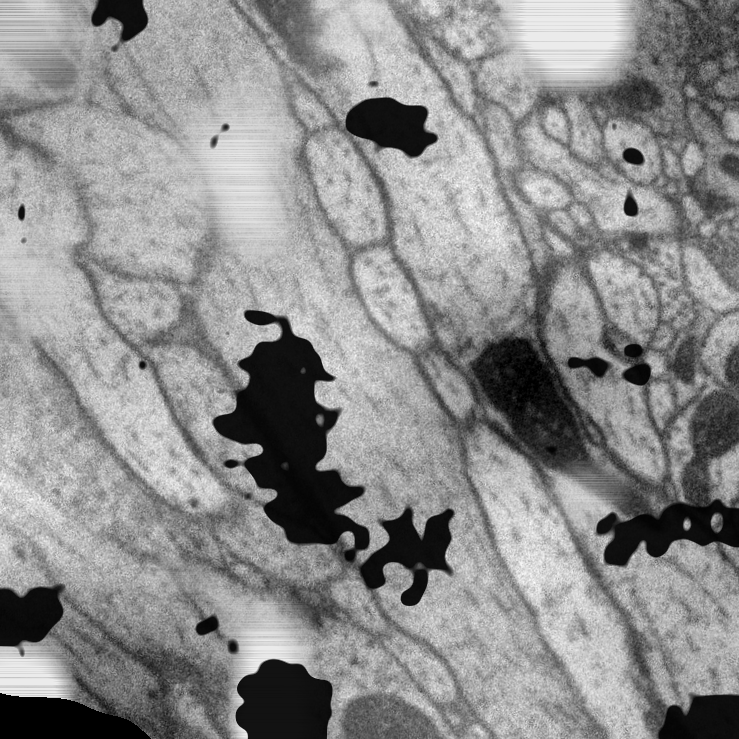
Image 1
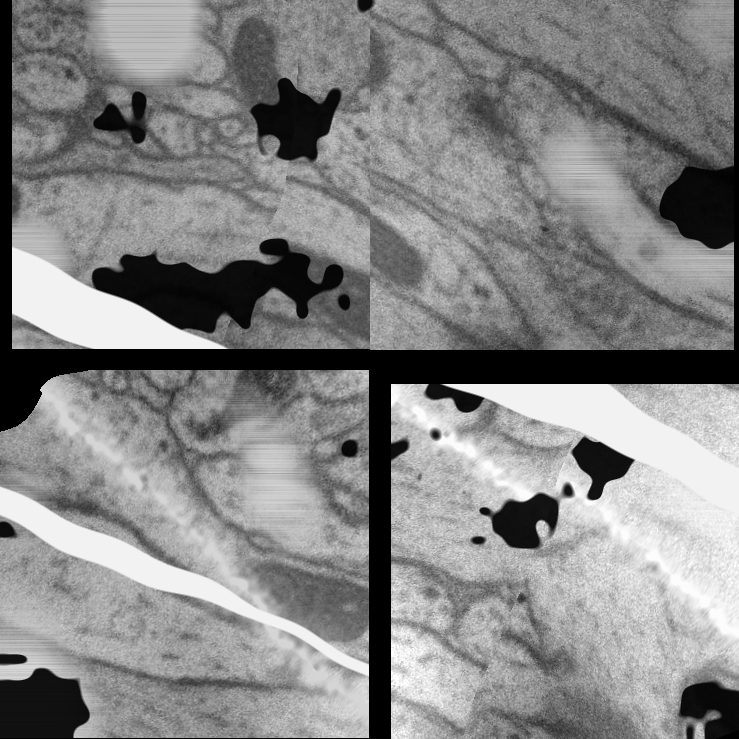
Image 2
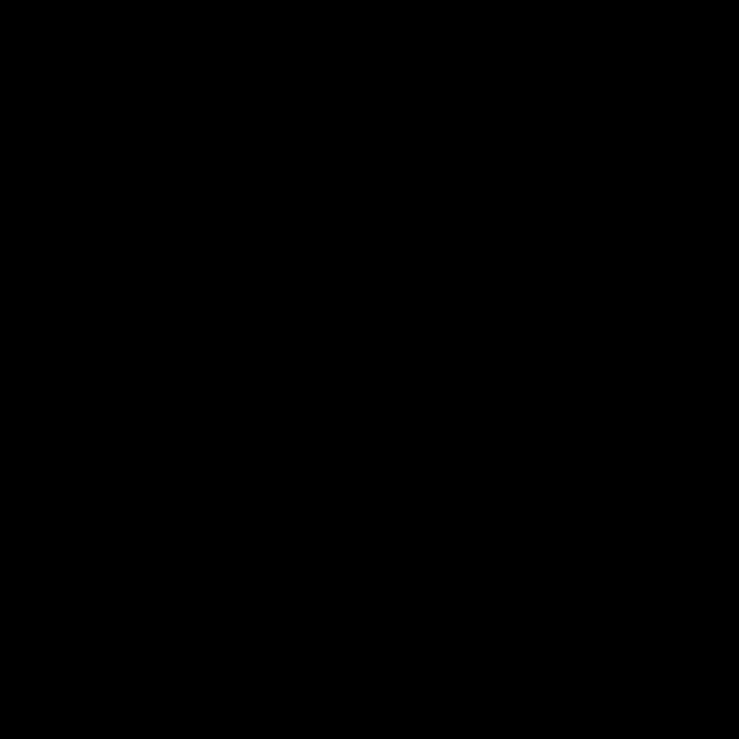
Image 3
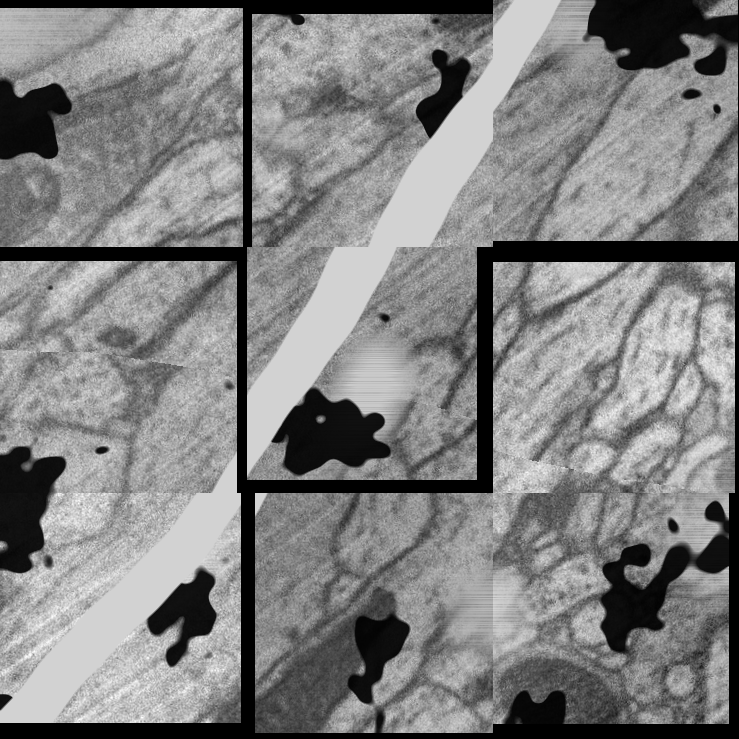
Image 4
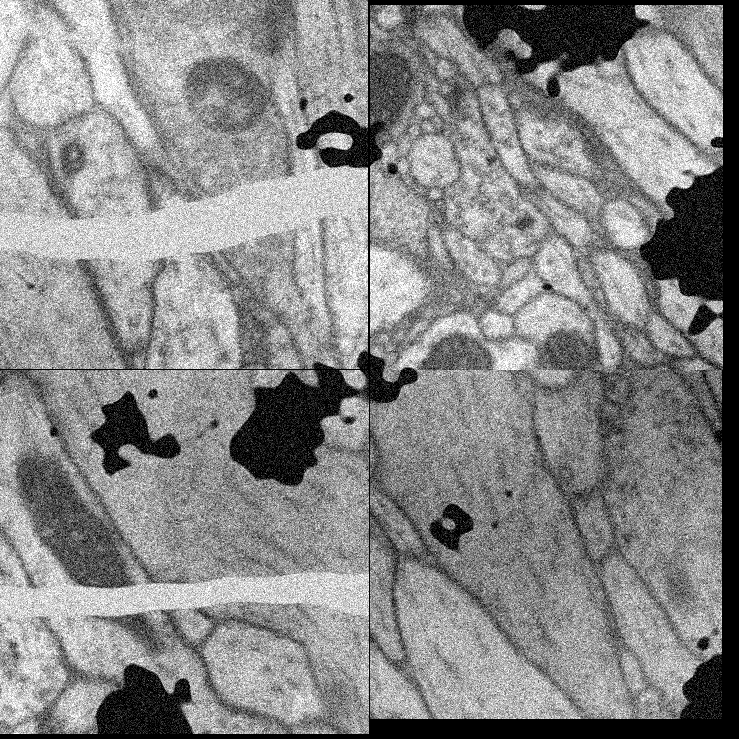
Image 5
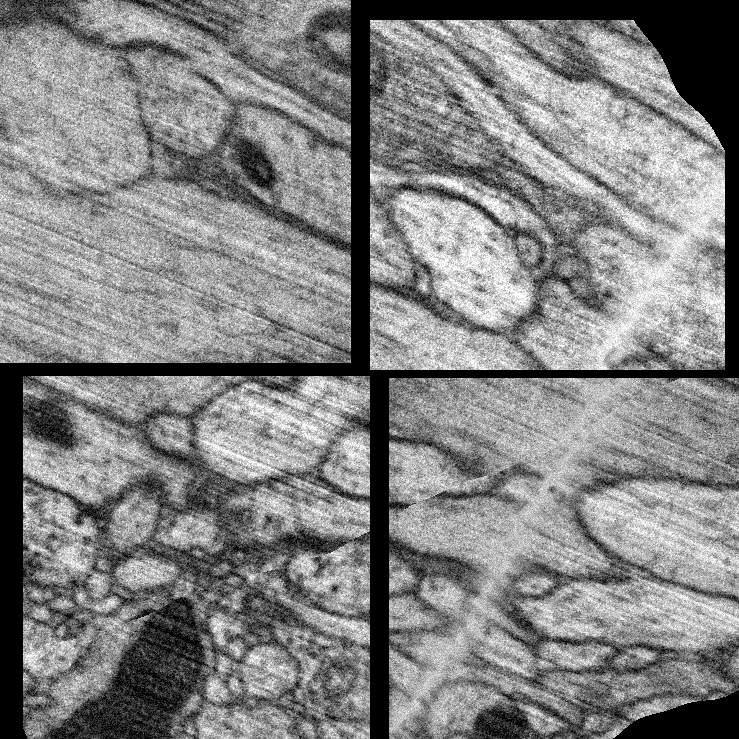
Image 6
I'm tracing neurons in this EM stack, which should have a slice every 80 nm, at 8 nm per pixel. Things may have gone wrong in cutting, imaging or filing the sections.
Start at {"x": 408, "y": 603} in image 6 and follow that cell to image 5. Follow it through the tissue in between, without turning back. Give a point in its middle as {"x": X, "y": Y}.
{"x": 581, "y": 196}

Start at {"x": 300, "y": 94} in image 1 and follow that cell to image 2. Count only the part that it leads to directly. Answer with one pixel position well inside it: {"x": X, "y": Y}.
{"x": 276, "y": 299}

